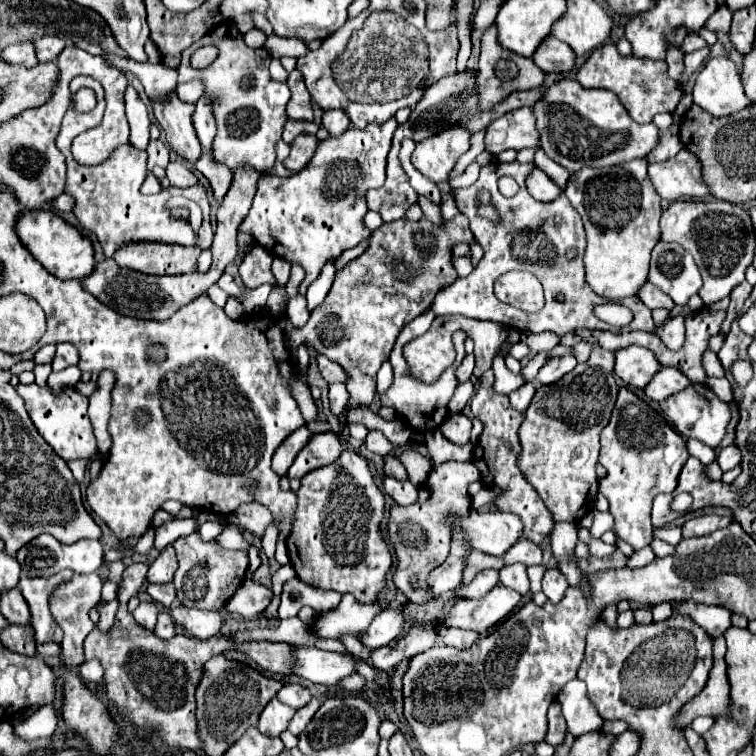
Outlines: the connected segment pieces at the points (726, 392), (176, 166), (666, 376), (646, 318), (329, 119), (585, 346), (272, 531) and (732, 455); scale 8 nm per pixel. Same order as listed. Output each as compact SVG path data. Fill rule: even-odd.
M706 377L704 381L722 401L732 401L732 387L728 379L718 379L718 377Z
M170 163L166 167L166 177L170 179L170 187L192 187L198 183L196 175L180 163Z
M662 367L654 379L644 387L644 393L652 399L652 401L662 401L666 399L670 393L676 393L680 389L684 389L686 385L690 385L688 377L682 375L678 369L674 367Z
M626 297L626 299L620 299L620 303L622 305L626 305L630 311L632 311L632 315L634 315L634 319L632 319L632 323L626 327L626 331L630 331L630 329L642 329L642 331L654 331L656 329L656 325L654 325L654 321L652 321L652 311L646 307L646 305L642 305L642 301L638 301L638 297Z
M326 111L322 117L322 127L330 133L330 137L338 137L350 127L350 121L342 111Z
M582 339L576 346L574 346L575 358L578 363L584 363L592 351L592 345L585 339Z
M270 525L262 537L262 549L266 553L268 559L274 559L274 551L276 551L276 541L278 541L278 529L274 525Z
M728 445L724 449L720 449L718 457L716 457L716 463L720 465L722 471L728 471L728 469L734 469L738 463L740 463L740 453L734 445Z

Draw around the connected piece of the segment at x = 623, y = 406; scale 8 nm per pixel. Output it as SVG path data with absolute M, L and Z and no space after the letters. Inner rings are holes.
M622 387L608 427L600 435L600 463L608 475L600 479L598 493L608 499L614 517L614 533L636 551L653 540L651 509L658 493L672 493L678 473L688 459L686 439L680 437L646 401Z

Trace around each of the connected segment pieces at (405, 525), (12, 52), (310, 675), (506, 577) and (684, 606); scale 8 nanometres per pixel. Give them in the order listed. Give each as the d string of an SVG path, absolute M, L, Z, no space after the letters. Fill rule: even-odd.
M446 461L442 465L436 465L428 479L418 485L418 501L408 505L408 507L400 507L394 505L390 509L388 515L388 541L392 543L394 551L396 551L396 559L398 565L392 573L392 581L394 585L412 601L420 605L420 599L424 597L422 585L428 577L428 573L442 565L450 553L450 527L444 523L444 517L448 513L456 513L456 515L466 515L470 509L470 497L468 497L468 485L472 481L478 481L480 473L476 469L476 465L472 461ZM418 577L418 585L420 589L414 589L410 579Z
M30 41L24 43L14 43L10 47L4 49L2 59L6 63L14 63L14 65L24 65L24 67L34 67L38 65L38 57L34 51L34 45Z
M296 647L294 673L310 683L320 683L326 687L338 685L338 681L356 673L356 663L364 661L352 653L322 651L316 647Z
M506 565L500 569L500 583L504 587L510 587L514 591L518 591L520 595L526 595L530 591L530 583L528 583L528 575L526 575L526 565Z
M682 601L682 603L670 603L674 613L690 617L694 623L698 623L708 635L722 635L724 629L730 627L730 611L718 605L704 605L694 601Z

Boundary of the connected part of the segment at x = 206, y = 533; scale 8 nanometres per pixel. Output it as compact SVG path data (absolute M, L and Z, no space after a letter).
M225 519L221 520L221 523L206 521L200 526L198 532L204 541L210 541L215 539L223 531L226 524L227 520Z

